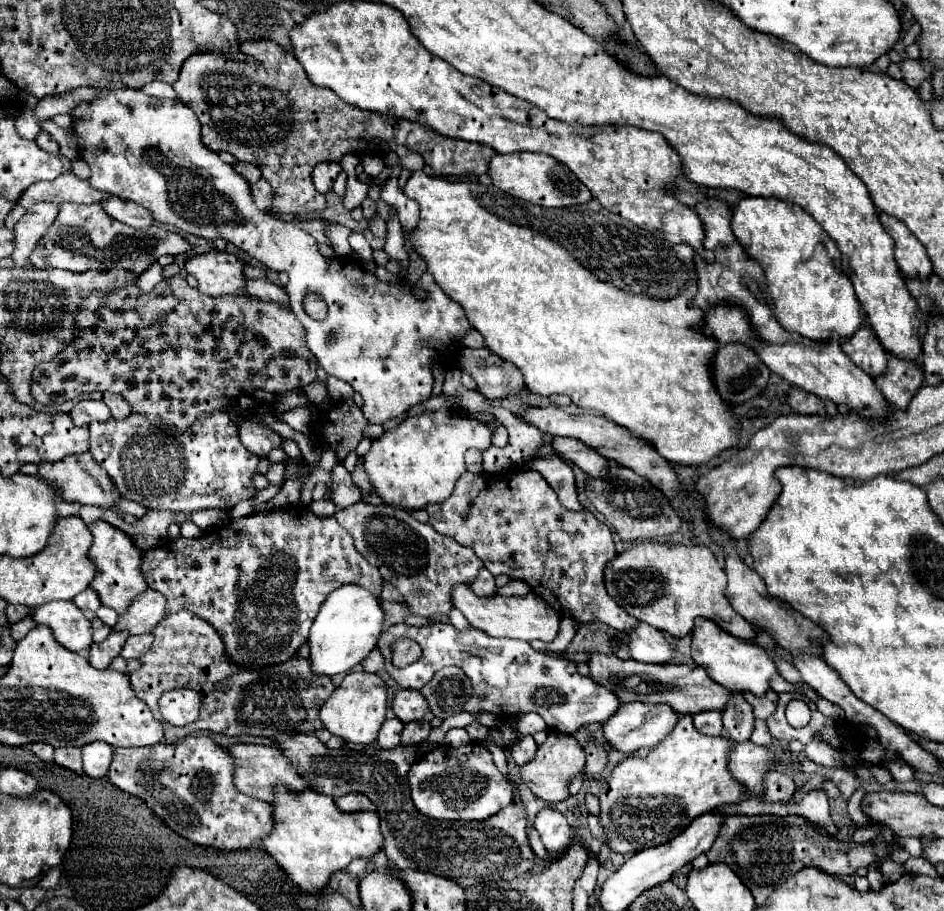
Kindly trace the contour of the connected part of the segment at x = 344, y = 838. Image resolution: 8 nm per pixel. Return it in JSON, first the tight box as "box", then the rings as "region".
{"box":[261,786,383,891],"region":[[[275,786],[273,806],[273,830],[261,840],[261,848],[279,862],[279,868],[303,891],[313,891],[329,884],[331,872],[344,870],[357,858],[370,861],[383,846],[383,836],[379,830],[379,818],[375,812],[343,812],[333,804],[327,794],[317,794],[313,790],[303,790],[301,794],[291,794],[287,786]]]}

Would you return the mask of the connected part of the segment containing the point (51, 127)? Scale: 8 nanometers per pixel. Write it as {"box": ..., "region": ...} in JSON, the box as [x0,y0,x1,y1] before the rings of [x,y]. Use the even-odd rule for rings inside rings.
{"box":[41,119,79,161],"region":[[[48,119],[42,123],[41,130],[49,133],[57,141],[60,153],[68,160],[72,161],[79,156],[76,138],[71,129],[59,128]]]}

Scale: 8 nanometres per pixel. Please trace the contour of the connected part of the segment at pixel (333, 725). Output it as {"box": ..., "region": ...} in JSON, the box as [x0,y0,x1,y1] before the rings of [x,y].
{"box":[321,672,387,744],"region":[[[351,672],[343,678],[343,682],[335,688],[331,698],[323,704],[321,722],[325,728],[343,738],[347,744],[371,744],[377,738],[381,724],[387,714],[387,688],[383,680],[375,674]]]}

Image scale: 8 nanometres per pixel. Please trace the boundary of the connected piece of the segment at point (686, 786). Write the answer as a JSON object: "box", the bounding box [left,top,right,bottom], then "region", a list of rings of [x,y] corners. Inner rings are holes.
{"box":[599,714,745,854],"region":[[[689,714],[681,716],[673,732],[667,734],[649,752],[647,758],[627,756],[625,760],[617,762],[611,774],[607,776],[599,792],[599,804],[601,804],[599,822],[607,834],[605,846],[609,846],[613,852],[619,854],[633,854],[643,848],[665,844],[671,838],[675,838],[675,834],[681,834],[703,812],[717,808],[721,804],[733,804],[743,794],[745,794],[743,786],[739,786],[731,778],[731,774],[727,774],[727,738],[699,734],[691,726],[691,716]]]}

